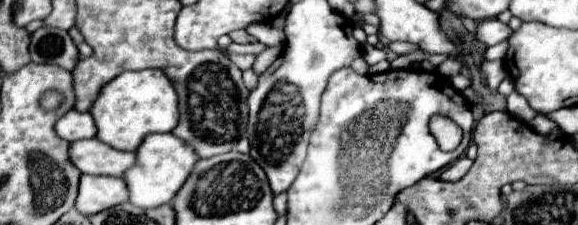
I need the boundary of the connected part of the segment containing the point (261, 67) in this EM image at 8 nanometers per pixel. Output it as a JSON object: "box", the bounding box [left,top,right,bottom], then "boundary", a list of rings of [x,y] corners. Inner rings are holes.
{"box":[253,47,281,75],"boundary":[[[267,47],[261,55],[257,55],[255,63],[253,63],[253,71],[257,75],[263,75],[263,71],[273,63],[273,59],[281,53],[281,47]]]}

